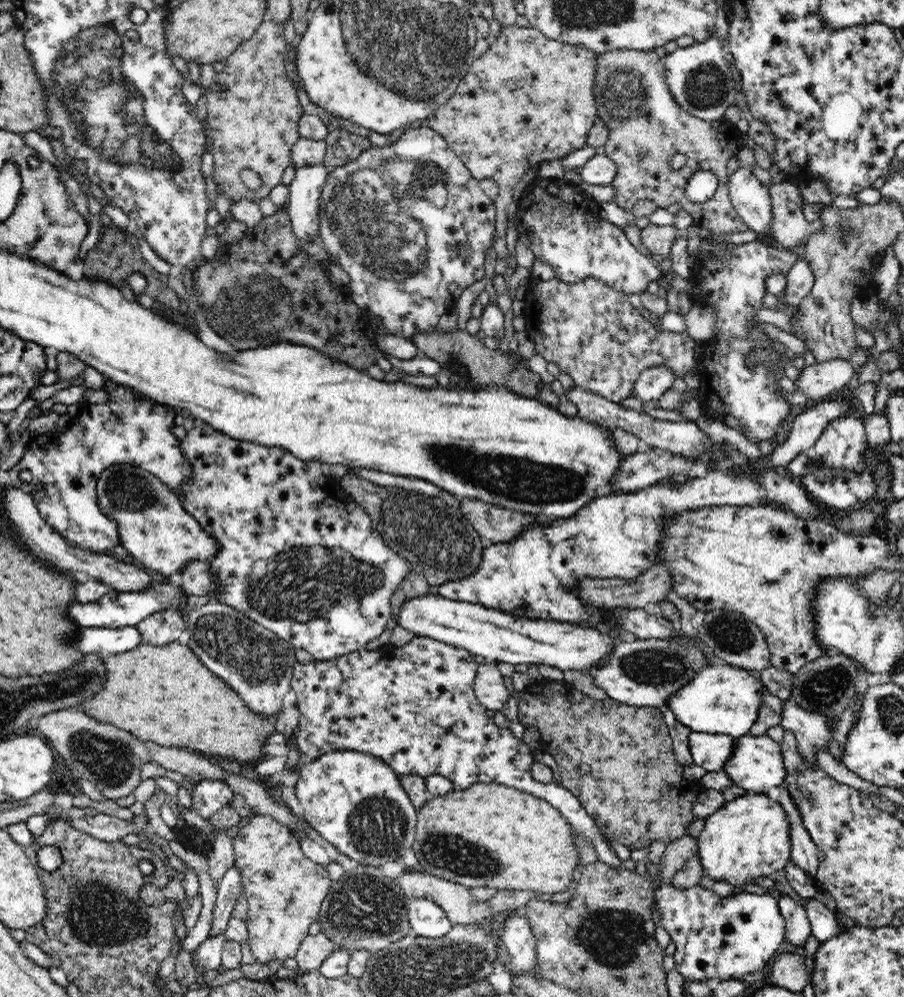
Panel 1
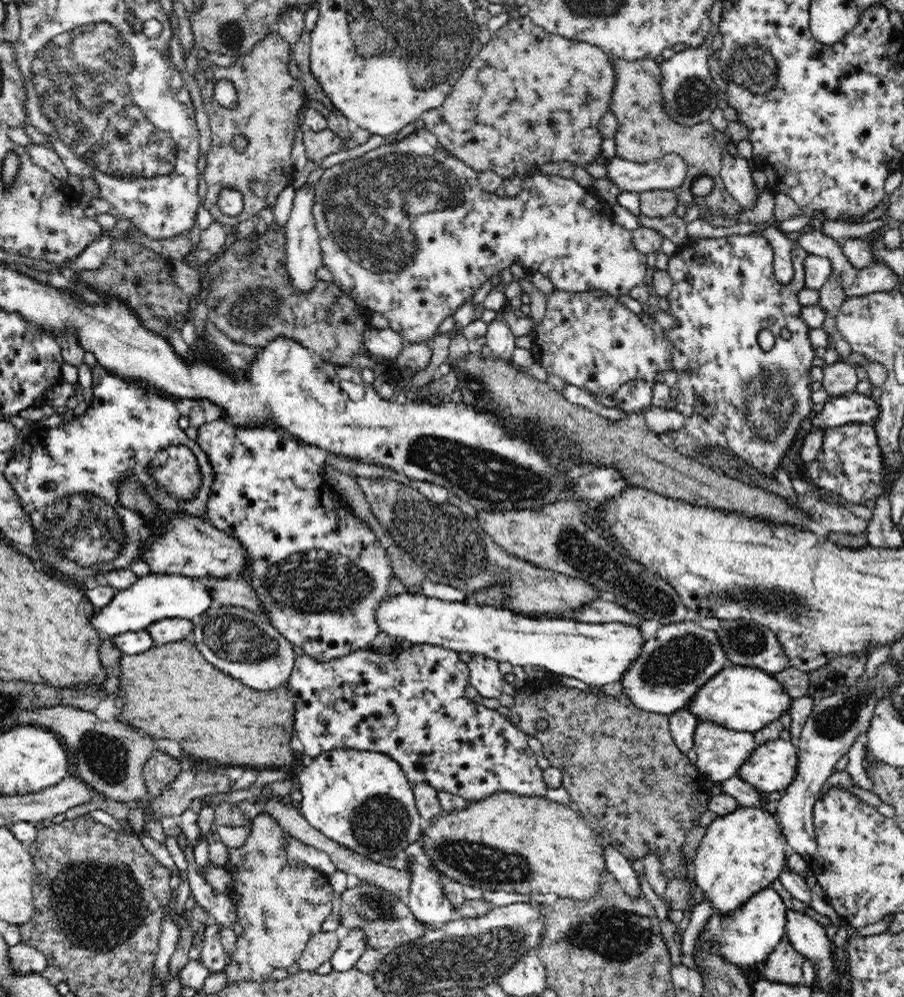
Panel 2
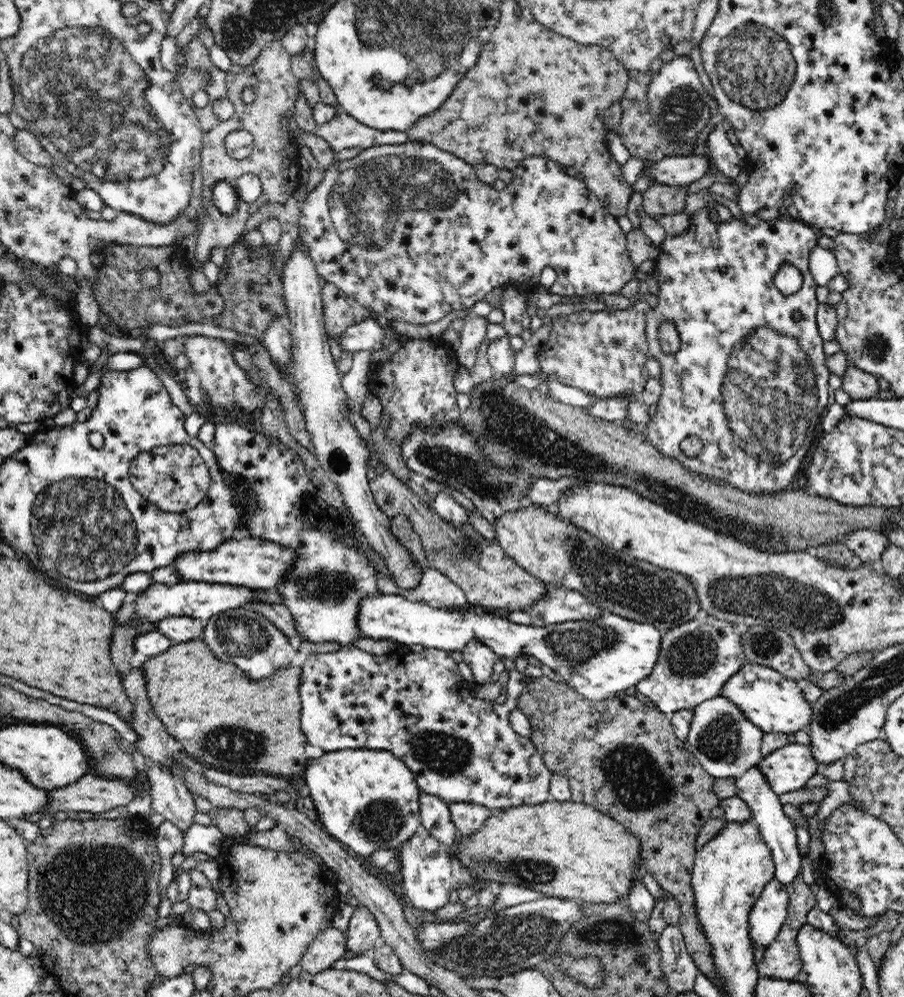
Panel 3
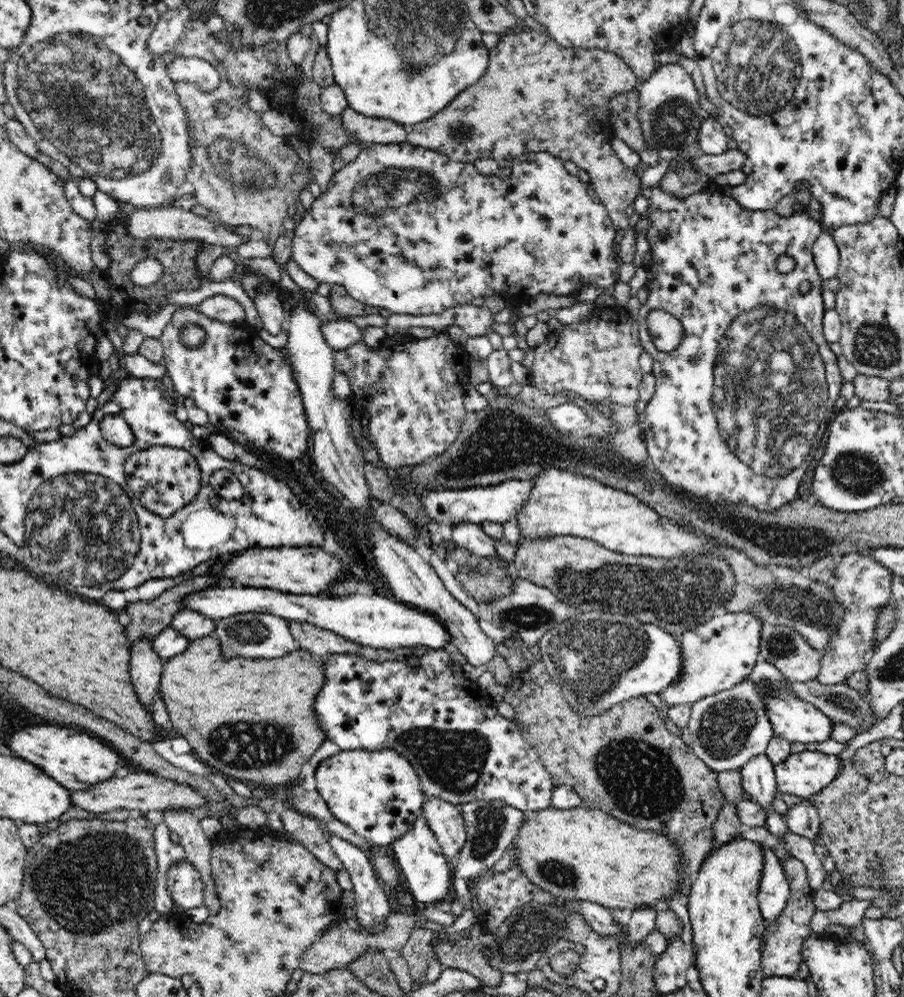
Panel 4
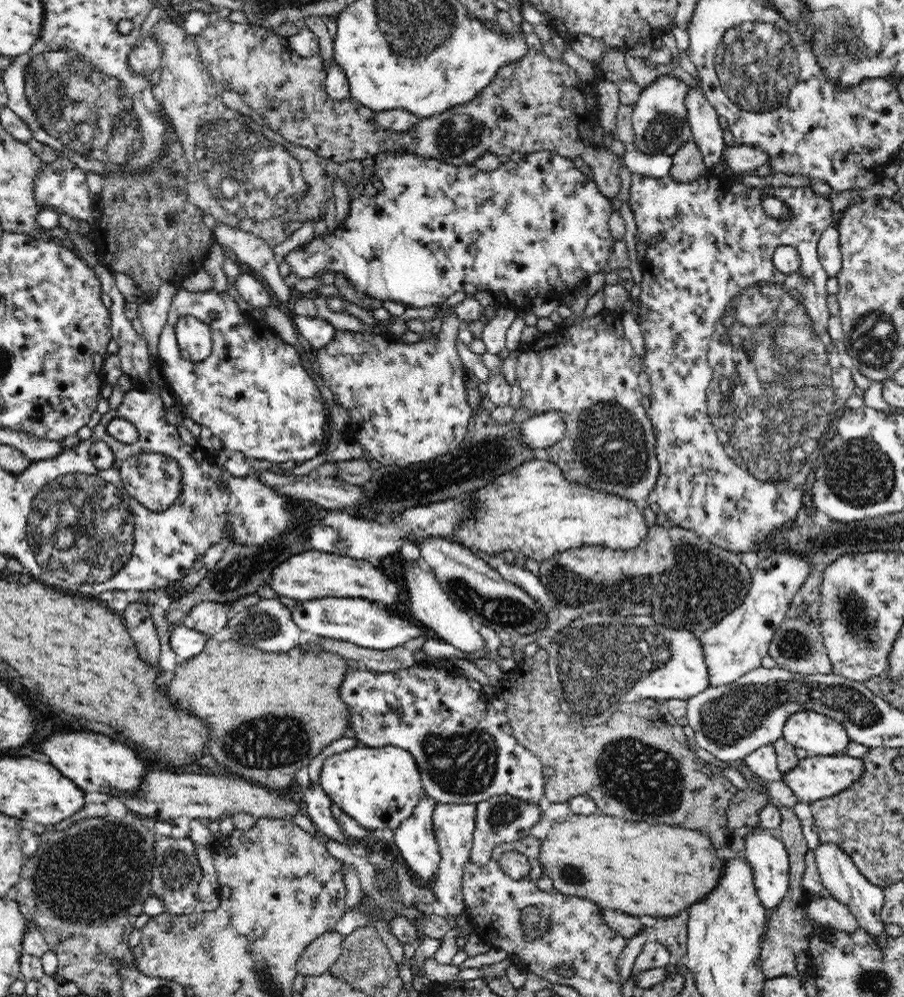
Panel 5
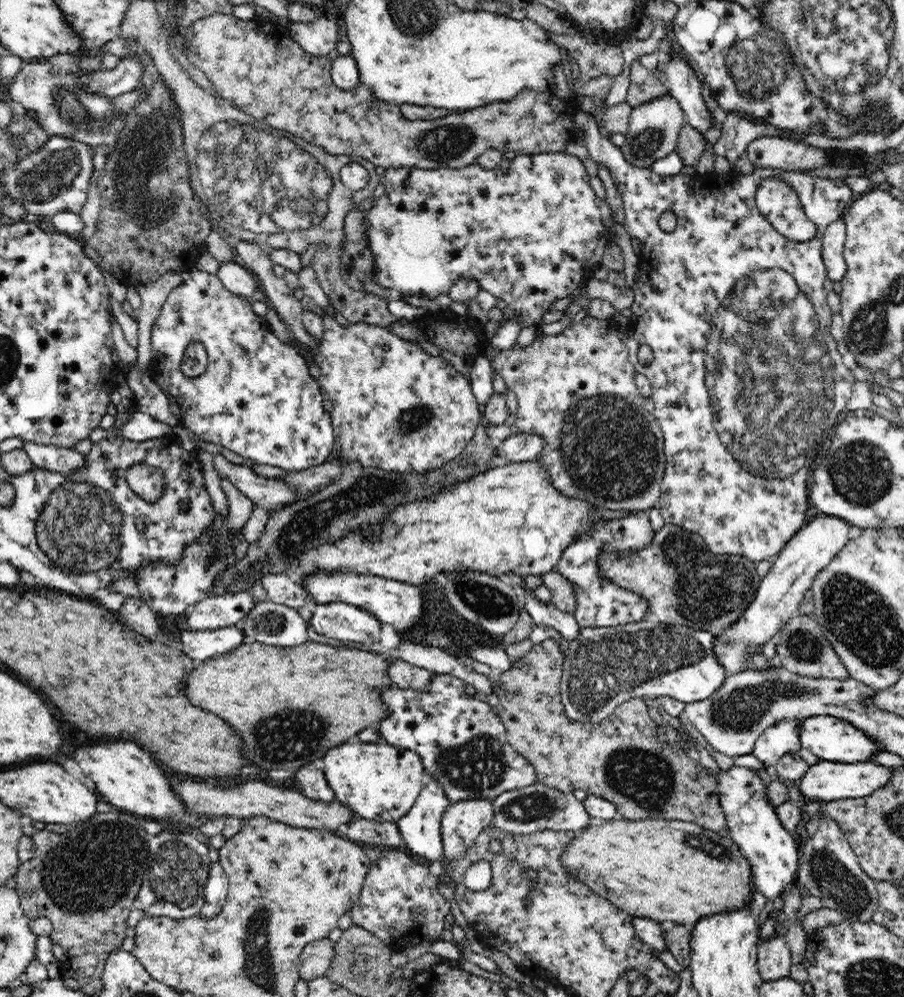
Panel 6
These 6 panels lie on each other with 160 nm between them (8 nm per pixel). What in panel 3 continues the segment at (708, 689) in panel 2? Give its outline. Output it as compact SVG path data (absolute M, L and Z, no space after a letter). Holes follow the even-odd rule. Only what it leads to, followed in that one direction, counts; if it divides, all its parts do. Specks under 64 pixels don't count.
M744 664L726 681L719 695L731 700L746 718L758 725L764 733L782 732L789 735L802 729L808 730L812 709L803 695L803 684L787 679L773 668L759 664Z

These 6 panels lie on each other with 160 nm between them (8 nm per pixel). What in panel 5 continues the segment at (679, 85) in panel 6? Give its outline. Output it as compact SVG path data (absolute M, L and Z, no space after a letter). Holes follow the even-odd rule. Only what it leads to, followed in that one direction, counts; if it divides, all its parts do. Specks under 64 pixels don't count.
M688 86L684 104L688 112L693 141L704 155L704 164L709 172L717 165L727 146L722 138L723 129L718 123L719 115L706 100L700 88L689 88Z

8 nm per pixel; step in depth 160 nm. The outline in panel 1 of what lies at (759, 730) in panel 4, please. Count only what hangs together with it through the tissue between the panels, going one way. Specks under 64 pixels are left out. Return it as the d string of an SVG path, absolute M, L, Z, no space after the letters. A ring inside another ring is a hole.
M694 732L689 734L689 749L693 762L707 772L721 771L732 756L735 737L726 734Z

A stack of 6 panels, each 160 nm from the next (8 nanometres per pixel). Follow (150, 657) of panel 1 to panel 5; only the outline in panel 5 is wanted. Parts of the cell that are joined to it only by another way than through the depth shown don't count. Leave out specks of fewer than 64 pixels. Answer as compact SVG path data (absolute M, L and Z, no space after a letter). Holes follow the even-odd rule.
M208 638L199 655L176 666L174 680L167 686L174 708L186 710L210 728L208 752L220 771L262 785L276 792L290 786L294 774L306 768L326 746L345 736L349 730L349 708L339 695L339 688L351 665L346 658L324 650L316 643L304 643L289 652L264 652L235 640L219 642Z

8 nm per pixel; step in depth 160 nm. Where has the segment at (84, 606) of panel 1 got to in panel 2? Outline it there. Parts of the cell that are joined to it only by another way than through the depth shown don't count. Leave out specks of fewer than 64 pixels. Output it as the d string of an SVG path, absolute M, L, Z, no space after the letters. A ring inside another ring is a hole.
M150 573L140 577L126 590L116 591L116 596L101 609L96 608L91 616L93 627L103 637L119 635L125 632L138 632L165 618L191 620L200 616L206 609L215 605L210 589L204 584L204 578L190 578L180 575L162 575Z

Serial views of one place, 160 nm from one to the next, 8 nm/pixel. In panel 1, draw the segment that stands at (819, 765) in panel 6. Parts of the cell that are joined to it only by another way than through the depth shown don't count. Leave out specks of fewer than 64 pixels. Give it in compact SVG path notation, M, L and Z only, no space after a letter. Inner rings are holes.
M744 735L735 737L732 756L726 761L724 772L736 786L746 792L768 793L770 788L783 784L786 771L781 755L781 743L772 740L768 735Z

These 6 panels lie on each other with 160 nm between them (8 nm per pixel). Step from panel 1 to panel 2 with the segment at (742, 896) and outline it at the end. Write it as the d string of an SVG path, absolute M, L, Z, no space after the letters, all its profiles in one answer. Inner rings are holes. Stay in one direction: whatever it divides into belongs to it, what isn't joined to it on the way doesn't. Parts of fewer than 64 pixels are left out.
M768 887L751 896L742 907L738 907L729 915L712 913L702 935L710 939L711 946L717 950L717 954L748 971L760 962L765 962L768 955L782 941L786 930L787 910L778 892Z

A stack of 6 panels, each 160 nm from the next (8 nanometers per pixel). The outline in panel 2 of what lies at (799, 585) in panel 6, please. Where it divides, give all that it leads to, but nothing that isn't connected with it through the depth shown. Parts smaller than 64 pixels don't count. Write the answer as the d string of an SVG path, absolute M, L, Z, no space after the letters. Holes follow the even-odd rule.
M692 620L662 626L642 645L640 654L619 680L624 694L634 706L663 715L686 708L698 689L717 672L729 666L725 652L715 630L697 625Z

